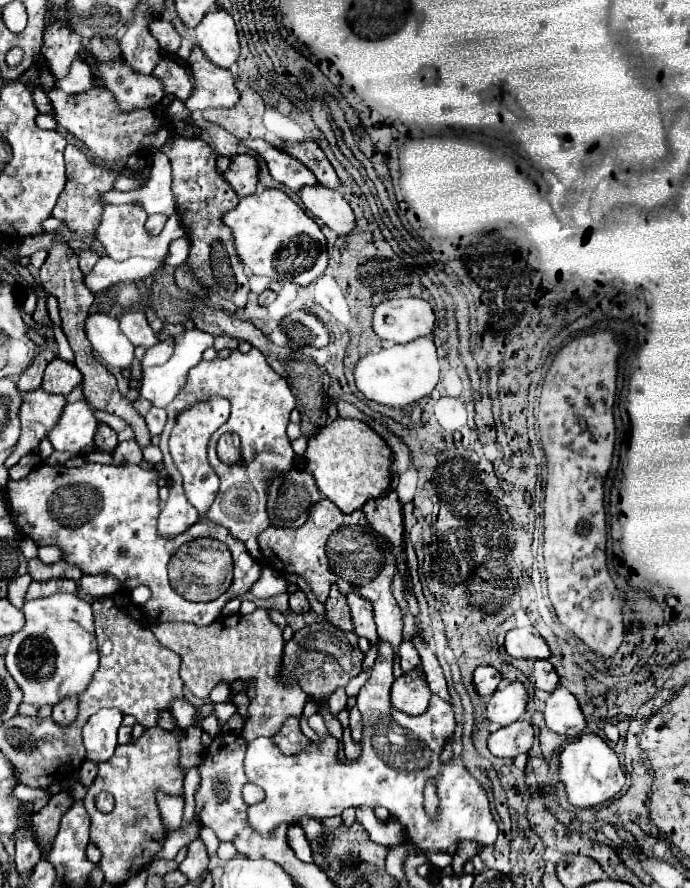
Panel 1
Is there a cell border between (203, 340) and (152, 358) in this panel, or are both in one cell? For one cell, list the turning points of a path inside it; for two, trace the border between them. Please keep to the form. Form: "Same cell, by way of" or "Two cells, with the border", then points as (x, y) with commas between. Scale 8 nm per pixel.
Two cells, with the border (143, 369), (147, 367), (162, 365), (168, 362), (168, 360), (170, 360), (175, 348), (174, 336)

